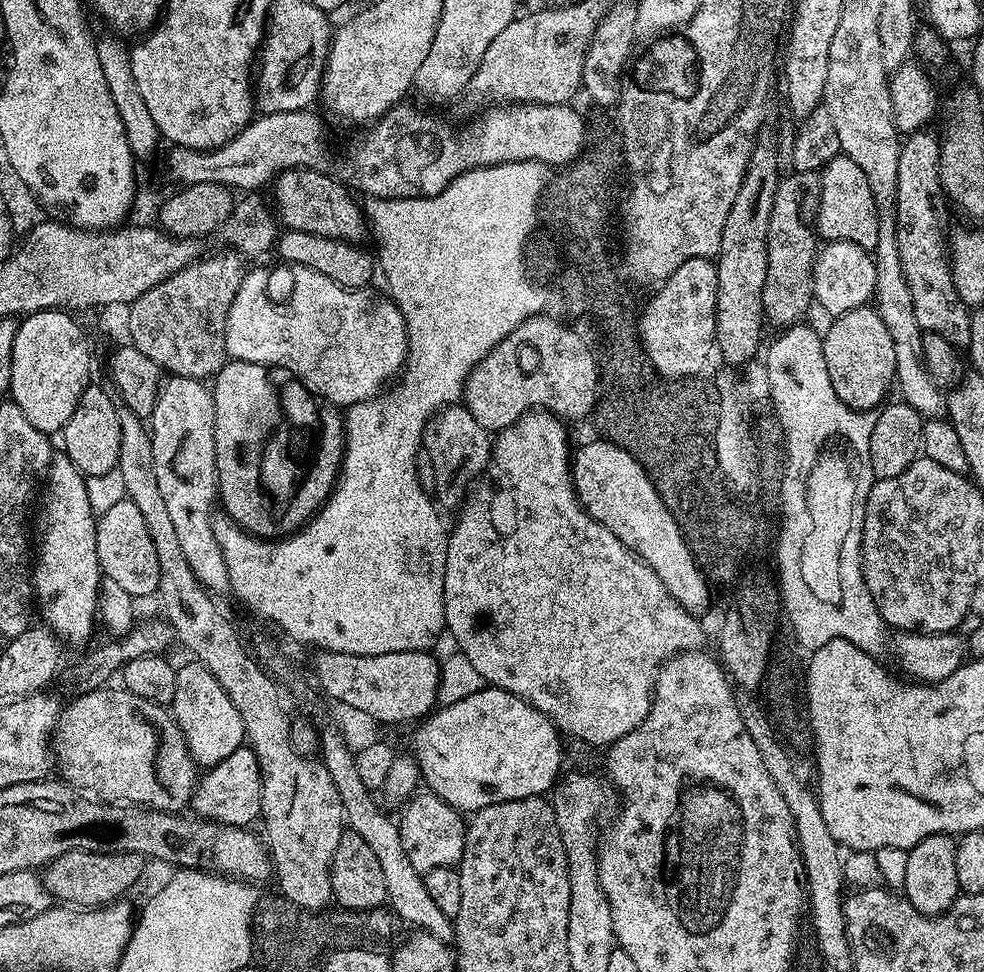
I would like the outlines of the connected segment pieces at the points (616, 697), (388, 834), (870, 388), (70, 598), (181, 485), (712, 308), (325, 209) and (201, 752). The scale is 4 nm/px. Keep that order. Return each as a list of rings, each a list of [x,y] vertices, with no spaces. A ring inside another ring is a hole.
[[[533,410],[528,412],[522,418],[518,418],[518,422],[514,422],[508,428],[495,433],[494,443],[492,445],[492,459],[488,461],[488,466],[484,470],[483,476],[476,481],[474,487],[469,491],[465,501],[458,509],[460,517],[456,520],[456,525],[451,525],[448,533],[448,549],[446,550],[446,578],[444,579],[444,627],[447,635],[452,635],[452,640],[456,643],[455,647],[458,651],[466,655],[473,664],[475,669],[484,679],[485,685],[501,688],[510,694],[514,694],[518,698],[522,698],[526,702],[530,702],[530,706],[534,706],[542,714],[546,714],[546,718],[550,718],[552,723],[565,737],[573,736],[576,740],[581,740],[584,744],[601,744],[607,746],[618,742],[618,738],[622,738],[626,734],[630,734],[630,730],[634,730],[646,718],[646,714],[652,705],[652,685],[656,678],[656,673],[664,662],[672,656],[678,655],[680,652],[694,652],[705,647],[704,645],[704,628],[699,624],[697,617],[693,613],[684,609],[676,599],[669,594],[666,586],[662,586],[662,578],[658,578],[658,574],[654,574],[654,570],[650,570],[650,566],[644,560],[637,560],[634,553],[628,549],[622,542],[618,542],[618,538],[614,538],[614,534],[610,534],[610,530],[606,530],[606,526],[602,526],[597,520],[592,518],[587,508],[583,508],[580,499],[576,497],[576,491],[572,485],[572,457],[573,453],[568,452],[568,428],[561,417],[553,416],[552,413],[543,410]],[[484,504],[508,504],[505,512],[500,512],[496,516],[496,520],[484,520]]]
[[[332,722],[319,725],[320,751],[319,759],[326,766],[330,778],[334,778],[334,786],[338,786],[338,798],[342,798],[342,806],[346,817],[346,824],[351,831],[356,832],[374,850],[378,863],[382,865],[382,875],[386,882],[387,903],[391,911],[395,912],[398,919],[405,925],[421,932],[434,934],[442,943],[451,945],[454,940],[453,917],[442,914],[438,906],[430,899],[426,891],[424,877],[414,865],[410,858],[406,858],[406,850],[402,850],[402,838],[400,837],[400,826],[395,819],[386,816],[376,805],[373,789],[366,787],[355,765],[353,749],[348,749],[344,736],[339,732],[337,725]]]
[[[864,305],[856,307],[854,310],[846,311],[842,315],[835,317],[827,332],[823,333],[823,358],[826,359],[827,373],[830,375],[830,382],[834,387],[834,392],[838,398],[848,408],[856,411],[873,411],[884,401],[888,388],[891,389],[895,381],[896,363],[894,355],[894,342],[891,341],[890,334],[887,333],[886,326],[875,307]]]
[[[63,454],[52,457],[48,465],[44,497],[39,497],[40,513],[34,516],[34,536],[40,541],[34,544],[34,563],[32,566],[32,586],[38,612],[44,615],[43,623],[51,628],[56,639],[68,644],[84,644],[92,636],[92,627],[98,624],[97,604],[99,602],[102,573],[99,566],[97,543],[95,541],[97,514],[92,511],[86,480],[83,474]]]
[[[169,375],[160,385],[158,402],[150,417],[154,474],[158,474],[158,490],[166,502],[178,542],[194,578],[213,597],[228,596],[232,591],[226,558],[214,538],[212,518],[218,504],[216,459],[214,458],[214,398],[203,380],[189,376]]]
[[[690,258],[690,262],[682,262],[674,274],[670,274],[667,280],[659,285],[660,288],[648,300],[648,305],[644,308],[644,313],[638,319],[638,331],[640,333],[640,344],[644,348],[644,354],[648,363],[654,366],[654,370],[665,380],[683,380],[685,376],[699,377],[700,371],[704,368],[704,363],[708,360],[708,355],[713,355],[714,345],[716,342],[716,291],[718,290],[718,278],[716,277],[715,263],[709,258]]]
[[[291,168],[279,173],[274,181],[274,208],[279,223],[294,232],[309,232],[322,238],[345,240],[348,244],[359,245],[363,241],[360,239],[369,235],[370,225],[363,207],[359,203],[356,205],[354,197],[348,196],[350,188],[347,183],[344,184],[339,184],[332,174],[317,172],[314,168]]]
[[[181,663],[176,669],[176,689],[170,711],[182,730],[192,760],[201,769],[207,770],[241,748],[245,743],[244,727],[242,718],[238,718],[238,710],[234,710],[234,702],[230,702],[226,690],[218,686],[218,678],[214,678],[206,666],[187,663]]]

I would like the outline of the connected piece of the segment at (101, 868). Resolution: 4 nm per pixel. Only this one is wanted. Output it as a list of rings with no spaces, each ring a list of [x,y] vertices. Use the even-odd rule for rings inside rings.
[[[71,852],[62,854],[62,858],[54,858],[43,869],[42,879],[46,890],[57,901],[80,910],[98,908],[127,897],[128,891],[144,876],[145,857],[137,852]]]

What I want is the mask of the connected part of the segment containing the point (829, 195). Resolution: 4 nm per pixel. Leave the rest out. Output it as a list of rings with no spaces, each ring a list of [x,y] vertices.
[[[835,156],[820,172],[820,204],[816,207],[814,228],[819,239],[824,242],[854,242],[854,246],[862,246],[869,250],[878,246],[878,214],[874,194],[870,194],[870,182],[866,182],[866,174],[862,174],[862,170],[856,163],[850,162],[848,156]]]

